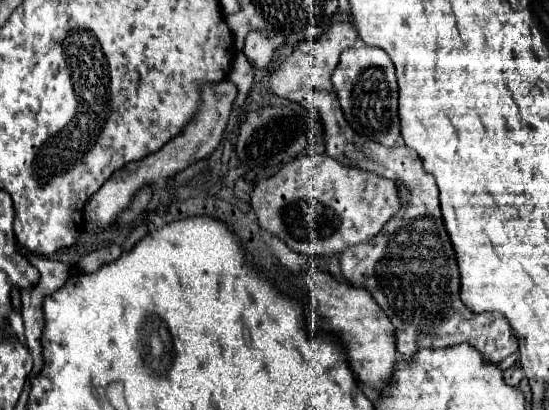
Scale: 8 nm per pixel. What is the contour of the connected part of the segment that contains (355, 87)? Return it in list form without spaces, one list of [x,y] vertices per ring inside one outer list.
[[[361,46],[361,48],[347,48],[341,54],[339,66],[333,72],[333,88],[341,102],[343,114],[351,128],[355,128],[357,134],[371,138],[373,142],[379,142],[387,148],[401,144],[399,134],[399,88],[395,82],[395,68],[391,58],[387,58],[385,50],[373,48],[373,46]]]

